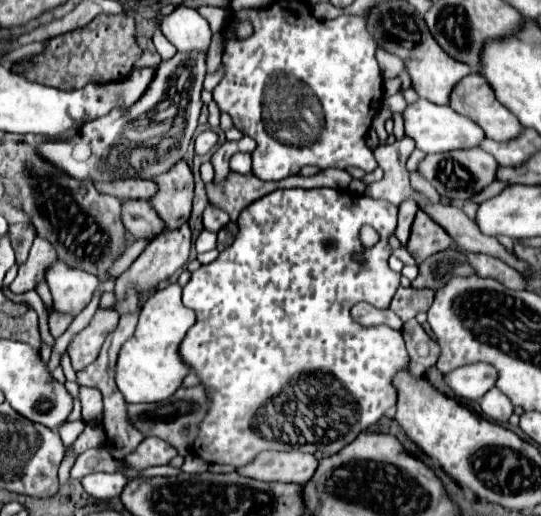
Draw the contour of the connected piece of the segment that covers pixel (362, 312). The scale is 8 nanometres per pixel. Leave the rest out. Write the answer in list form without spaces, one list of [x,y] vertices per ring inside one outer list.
[[[357,304],[353,308],[353,318],[359,322],[359,324],[365,324],[365,326],[379,326],[379,324],[385,324],[385,326],[391,326],[395,330],[401,330],[403,322],[397,314],[393,314],[391,310],[379,310],[371,304]]]

